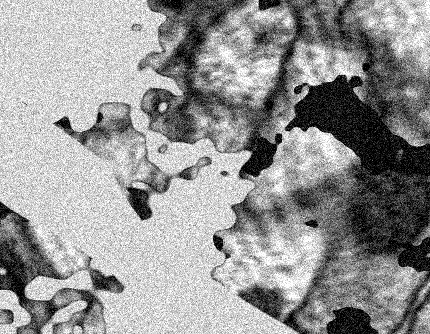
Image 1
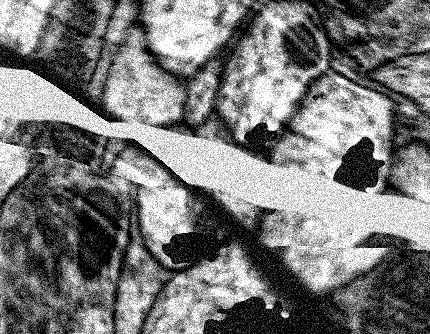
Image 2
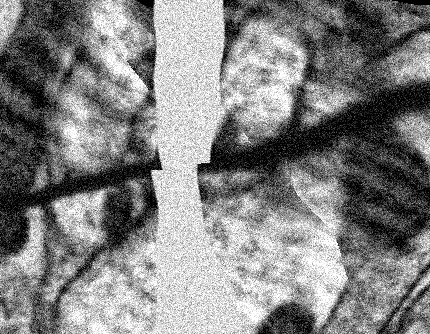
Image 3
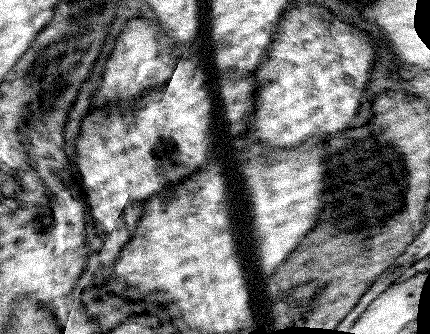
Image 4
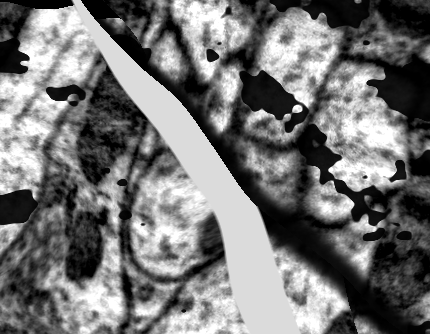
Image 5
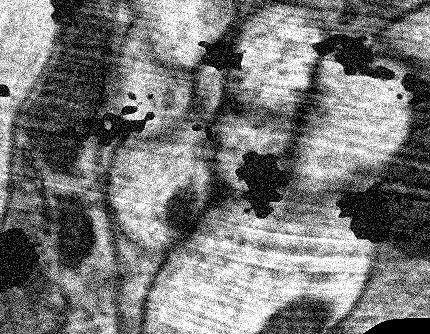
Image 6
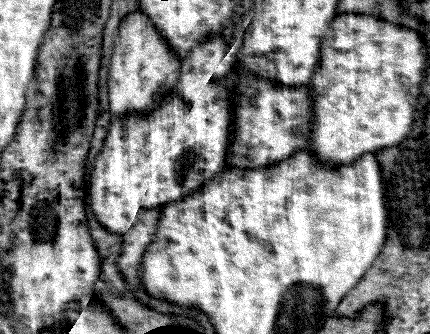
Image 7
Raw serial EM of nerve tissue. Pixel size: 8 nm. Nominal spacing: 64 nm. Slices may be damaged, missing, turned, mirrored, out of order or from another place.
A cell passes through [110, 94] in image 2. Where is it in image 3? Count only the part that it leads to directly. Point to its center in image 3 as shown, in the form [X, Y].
[91, 141]

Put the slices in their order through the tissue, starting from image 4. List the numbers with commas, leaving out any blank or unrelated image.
4, 7, 5, 3, 6, 1, 2

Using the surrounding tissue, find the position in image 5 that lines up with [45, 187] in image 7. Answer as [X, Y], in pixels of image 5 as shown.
[93, 199]

